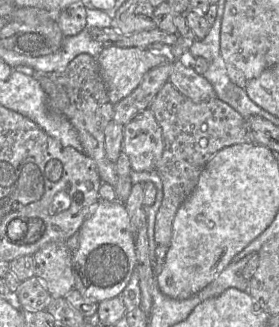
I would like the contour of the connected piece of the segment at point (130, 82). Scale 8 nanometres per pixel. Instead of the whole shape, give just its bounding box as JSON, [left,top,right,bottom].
[96,47,170,105]

